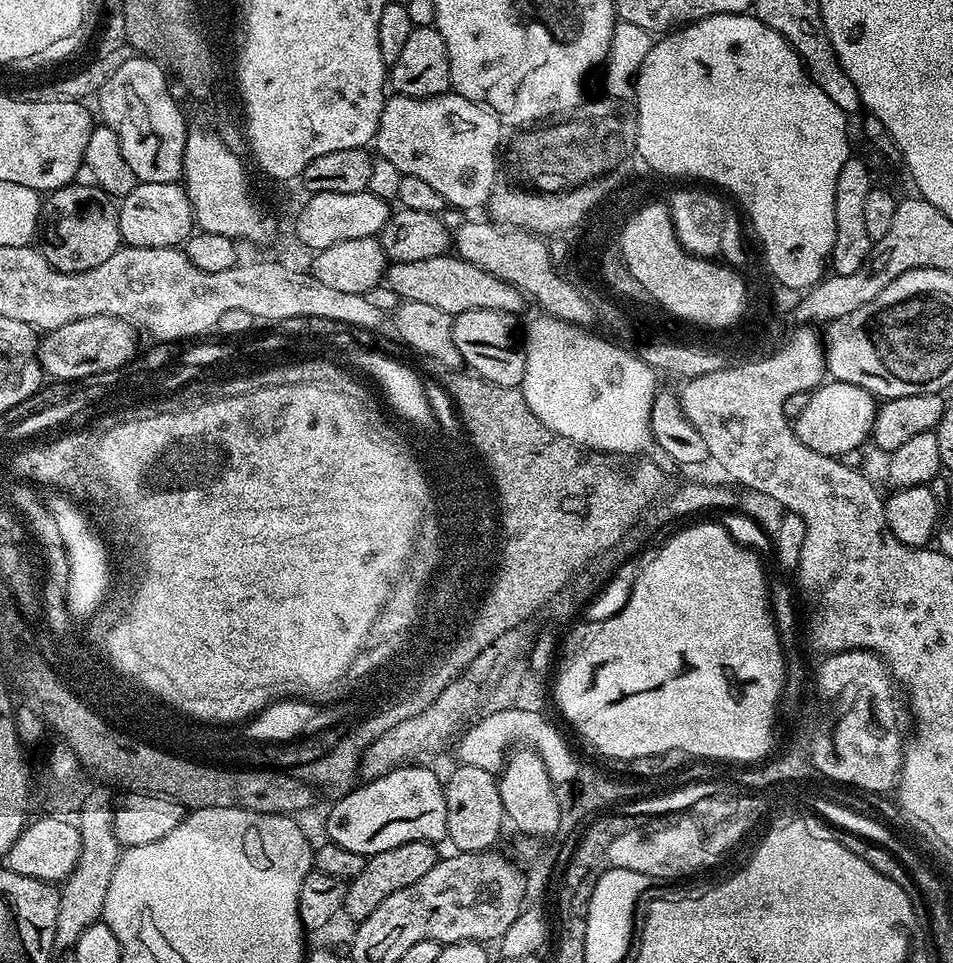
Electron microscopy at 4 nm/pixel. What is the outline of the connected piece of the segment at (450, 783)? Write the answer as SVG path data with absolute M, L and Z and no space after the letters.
M457 763L455 767L456 769L449 774L448 780L446 776L443 781L444 797L446 798L447 843L452 843L456 852L486 852L495 849L497 847L496 839L499 838L504 824L506 828L506 817L497 773L482 770L479 766L466 766L462 763Z

